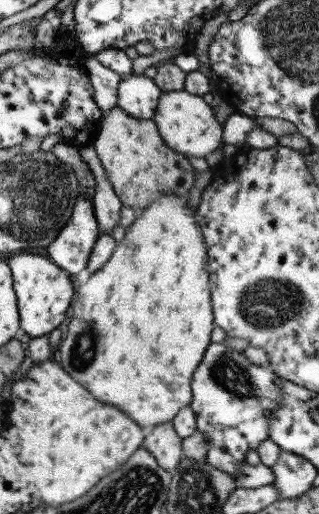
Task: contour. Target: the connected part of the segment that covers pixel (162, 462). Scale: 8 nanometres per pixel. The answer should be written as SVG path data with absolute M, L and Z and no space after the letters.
M165 422L145 431L141 446L155 458L155 462L163 470L172 474L181 458L181 440L175 434L172 424Z

